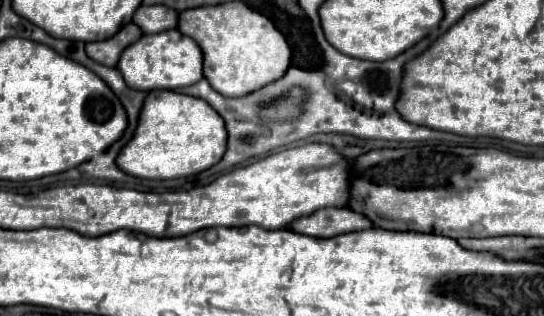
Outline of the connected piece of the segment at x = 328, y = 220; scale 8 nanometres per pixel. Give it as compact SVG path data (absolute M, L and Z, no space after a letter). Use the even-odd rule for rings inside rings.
M324 208L314 212L312 216L304 216L292 224L294 232L316 236L316 238L332 238L336 234L368 230L374 224L366 216L358 216L350 208Z

